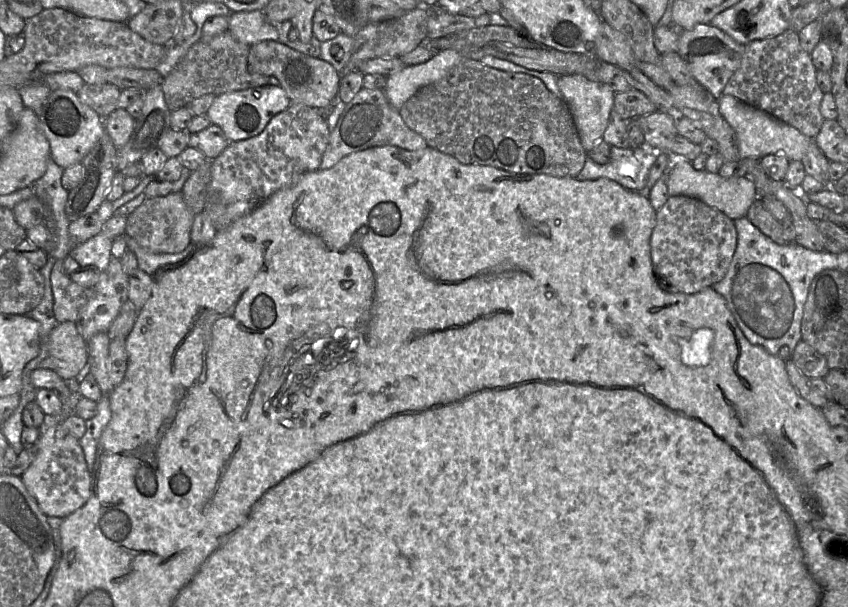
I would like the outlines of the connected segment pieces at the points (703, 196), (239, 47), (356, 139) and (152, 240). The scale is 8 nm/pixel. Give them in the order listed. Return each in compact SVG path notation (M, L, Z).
M673 159L665 175L669 196L683 195L696 198L723 212L732 220L746 217L750 206L759 198L755 183L749 177L724 178L706 169L696 170L690 161L685 159Z
M229 31L201 37L188 49L172 71L163 79L165 102L172 112L207 94L255 88L269 84L269 77L248 70L248 54L252 45L239 42Z
M362 88L345 105L335 128L330 132L328 144L318 169L329 169L349 154L385 145L397 146L409 151L427 147L426 141L405 124L399 110L389 103L383 89Z
M172 191L166 196L146 198L144 203L128 216L125 236L134 239L150 253L180 253L191 244L190 233L194 217L181 192Z

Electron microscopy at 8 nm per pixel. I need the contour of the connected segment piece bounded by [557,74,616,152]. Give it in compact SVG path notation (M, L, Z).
M582 74L558 75L557 84L563 100L572 114L581 145L586 152L590 152L603 140L604 132L610 121L610 114L614 108L614 90L607 84L591 81Z

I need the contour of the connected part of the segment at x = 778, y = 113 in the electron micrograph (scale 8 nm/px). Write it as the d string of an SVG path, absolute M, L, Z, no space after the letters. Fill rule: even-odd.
M788 28L778 36L754 40L746 45L741 64L722 95L736 97L765 111L814 140L824 121L820 112L824 93L817 84L816 72L811 56L800 44L799 33Z

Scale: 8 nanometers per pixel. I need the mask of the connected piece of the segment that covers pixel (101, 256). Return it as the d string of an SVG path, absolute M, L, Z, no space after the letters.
M99 233L85 242L75 245L69 254L81 267L94 266L104 272L112 258L111 245L112 241Z

